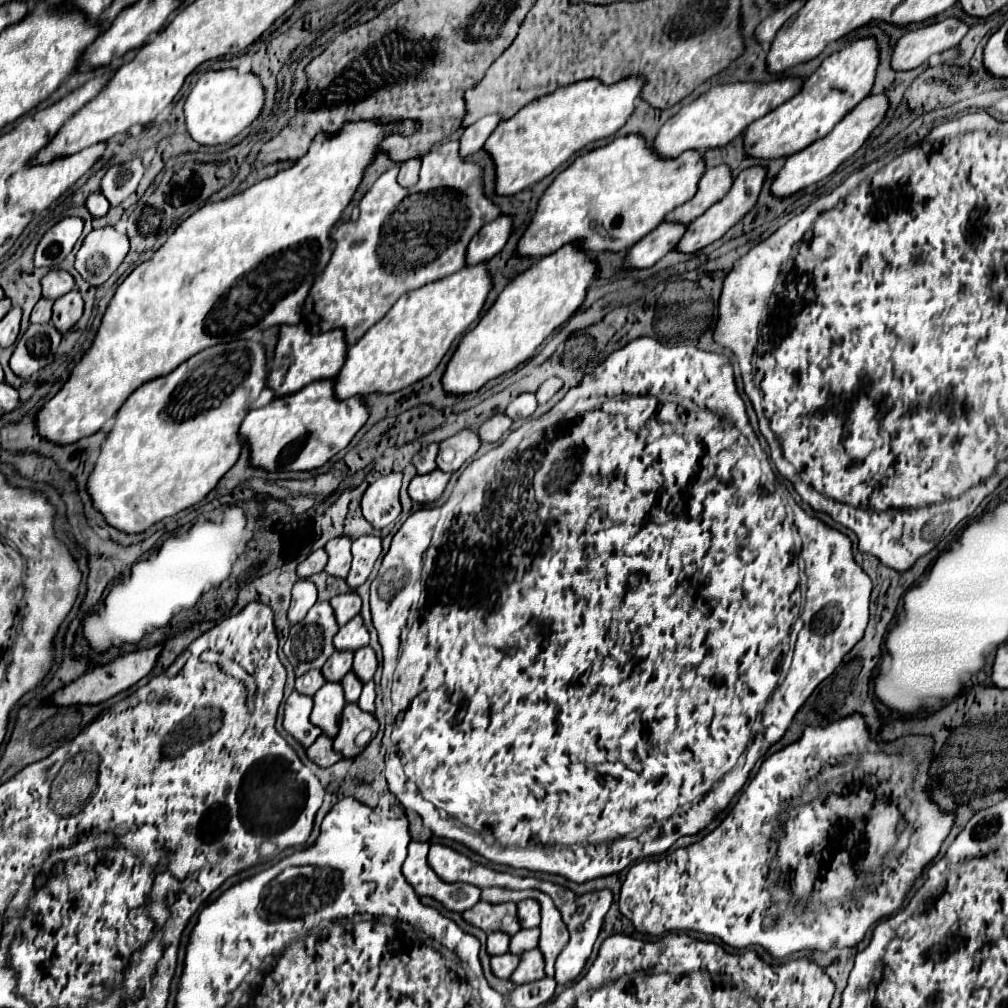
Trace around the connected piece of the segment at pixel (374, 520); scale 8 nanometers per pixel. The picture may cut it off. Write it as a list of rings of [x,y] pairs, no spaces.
[[[399,472],[389,474],[389,476],[379,478],[365,490],[361,508],[363,508],[365,520],[375,530],[383,530],[401,514],[401,504],[399,504],[401,478],[403,478],[403,474],[399,474]]]

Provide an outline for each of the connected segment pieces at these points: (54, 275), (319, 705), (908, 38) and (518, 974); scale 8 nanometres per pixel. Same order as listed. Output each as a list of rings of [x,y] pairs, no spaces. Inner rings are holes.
[[[51,270],[43,276],[41,280],[41,286],[43,286],[43,298],[47,300],[57,300],[61,296],[65,296],[67,292],[73,290],[75,286],[75,280],[69,272],[65,270]]]
[[[339,682],[323,684],[317,690],[317,694],[313,696],[313,700],[315,700],[315,706],[311,712],[311,722],[315,726],[319,726],[323,730],[323,734],[327,734],[329,738],[335,738],[337,730],[339,730],[341,710],[347,704],[341,684]]]
[[[955,16],[943,18],[929,26],[921,26],[917,30],[907,30],[897,42],[891,66],[895,70],[917,68],[919,64],[927,62],[931,54],[955,48],[967,32],[969,24]]]
[[[535,948],[535,950],[521,954],[521,964],[511,974],[511,982],[527,984],[527,982],[535,982],[541,978],[545,978],[545,960],[543,960],[541,950]]]

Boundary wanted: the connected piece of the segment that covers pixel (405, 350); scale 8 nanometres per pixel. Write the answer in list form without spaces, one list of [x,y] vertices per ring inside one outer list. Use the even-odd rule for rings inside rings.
[[[489,262],[463,266],[447,278],[403,294],[389,314],[347,350],[347,362],[335,382],[337,398],[343,400],[355,394],[369,396],[373,392],[389,394],[429,376],[451,348],[451,342],[479,318],[479,312],[493,290],[493,278],[487,264]]]

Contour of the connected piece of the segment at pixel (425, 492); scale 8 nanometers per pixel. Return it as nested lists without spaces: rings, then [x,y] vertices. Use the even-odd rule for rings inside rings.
[[[433,470],[429,474],[423,476],[415,476],[409,484],[409,496],[419,502],[419,504],[427,504],[427,502],[435,502],[441,498],[447,482],[449,482],[451,474],[443,472],[443,470]]]

